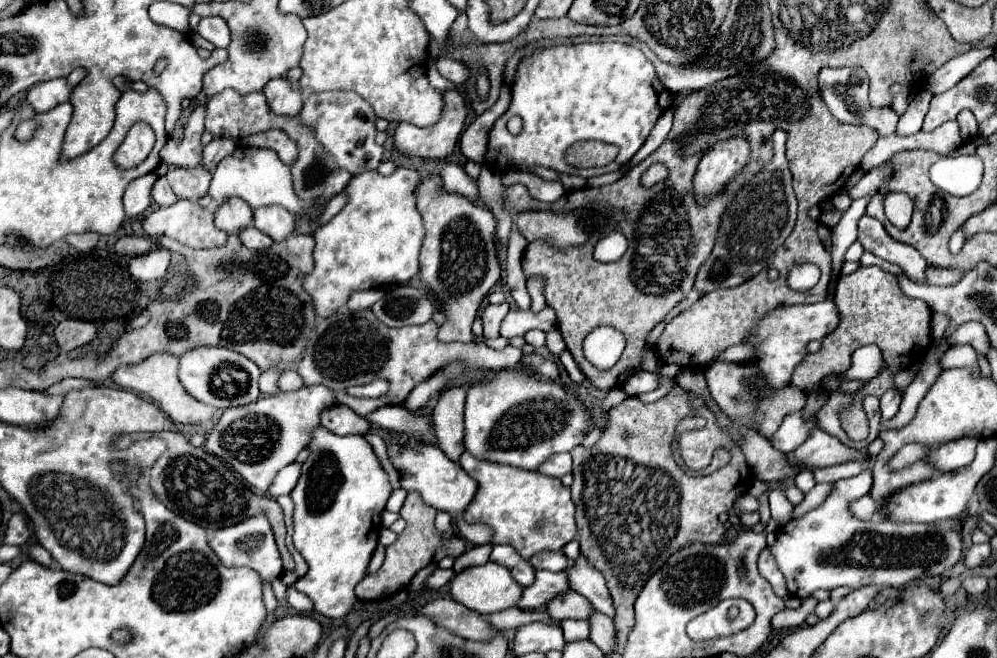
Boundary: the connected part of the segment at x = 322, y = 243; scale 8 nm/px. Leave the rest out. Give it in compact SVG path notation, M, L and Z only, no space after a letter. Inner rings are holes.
M405 167L389 177L367 171L349 181L345 187L347 205L313 235L315 267L303 279L303 289L311 293L319 317L341 309L353 291L407 283L419 273L417 257L423 243L423 221L415 201L419 181L419 173Z

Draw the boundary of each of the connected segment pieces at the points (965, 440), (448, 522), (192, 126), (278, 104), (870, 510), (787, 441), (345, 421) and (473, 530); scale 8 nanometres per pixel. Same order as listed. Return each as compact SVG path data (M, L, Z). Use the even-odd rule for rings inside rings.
M959 437L955 441L949 441L935 449L935 453L929 453L929 461L941 471L955 471L961 467L967 467L975 459L975 447L977 447L977 437Z
M438 511L435 519L435 527L443 537L453 535L452 518L449 513Z
M203 105L195 107L191 113L187 125L185 125L185 137L180 143L169 139L160 151L162 162L183 168L195 168L201 163L201 133L203 133L203 119L205 119L205 109Z
M273 79L265 89L263 95L267 97L267 105L271 113L281 117L295 117L303 107L303 97L299 89L295 89L285 79Z
M869 495L861 497L859 501L855 501L855 503L851 505L851 511L853 511L855 517L859 517L859 519L863 519L863 521L873 519L873 515L877 513L877 511L875 511L875 501L873 501Z
M803 411L799 413L789 413L781 427L777 429L777 433L773 435L771 439L771 445L781 451L781 453L791 453L795 447L799 447L807 437L809 437L809 431L819 427L817 425L817 417L811 415L809 419L803 417Z
M333 405L331 409L323 409L321 425L335 435L363 435L369 431L369 423L347 405Z
M453 515L453 520L461 535L474 545L484 545L491 543L493 531L482 523L467 524L461 516Z

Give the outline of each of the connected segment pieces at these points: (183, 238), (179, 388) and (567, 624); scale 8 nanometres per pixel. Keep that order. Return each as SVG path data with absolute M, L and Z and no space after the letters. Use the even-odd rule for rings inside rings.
M181 199L169 207L159 207L157 211L153 211L151 215L147 215L143 219L143 229L147 235L155 237L155 235L167 235L191 249L209 249L209 247L221 247L227 241L227 233L215 229L213 225L213 213L209 209L199 207L195 201L187 201Z
M153 353L151 357L147 357L143 363L139 365L121 365L115 373L113 373L113 383L123 387L123 389L131 389L135 393L141 395L149 395L175 423L203 423L209 421L215 413L213 407L203 405L199 401L195 401L191 395L185 393L183 385L177 379L177 367L179 367L179 359L171 353Z
M561 621L561 629L565 635L565 641L579 641L589 637L589 623L587 621Z

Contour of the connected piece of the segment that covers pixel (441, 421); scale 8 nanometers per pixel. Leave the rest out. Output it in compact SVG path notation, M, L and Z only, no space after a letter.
M471 383L455 385L441 393L435 409L433 409L433 425L437 433L437 445L443 449L445 455L459 462L460 456L465 451L464 438L464 406L465 395Z

